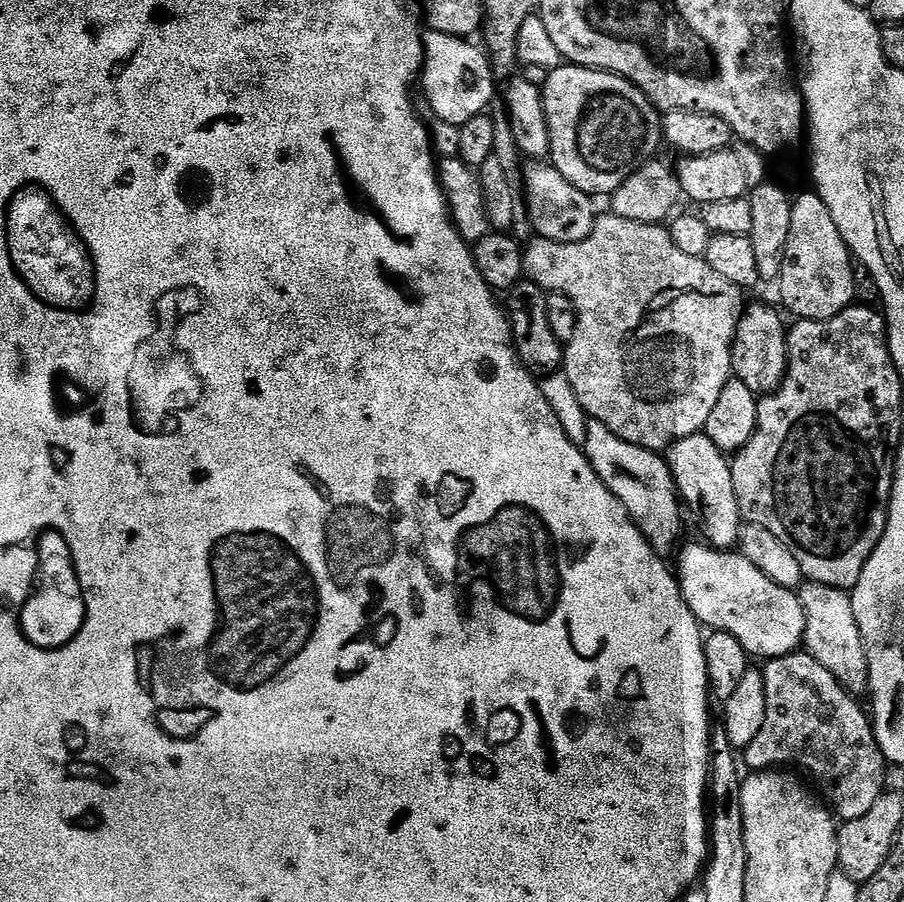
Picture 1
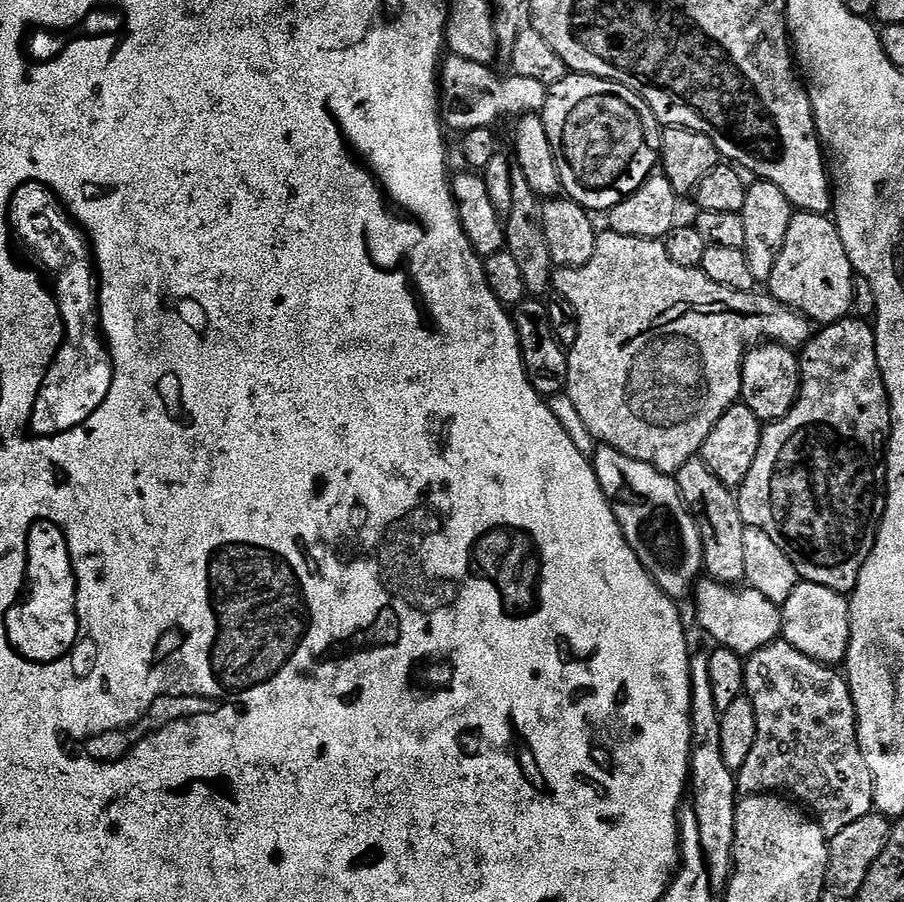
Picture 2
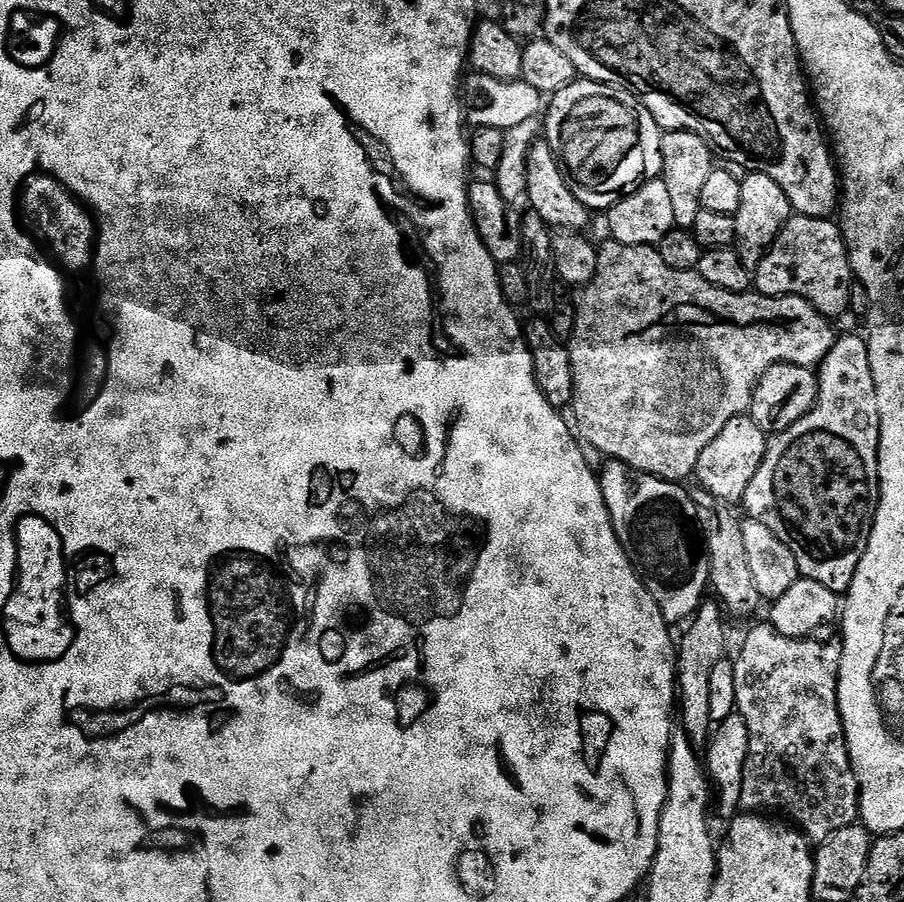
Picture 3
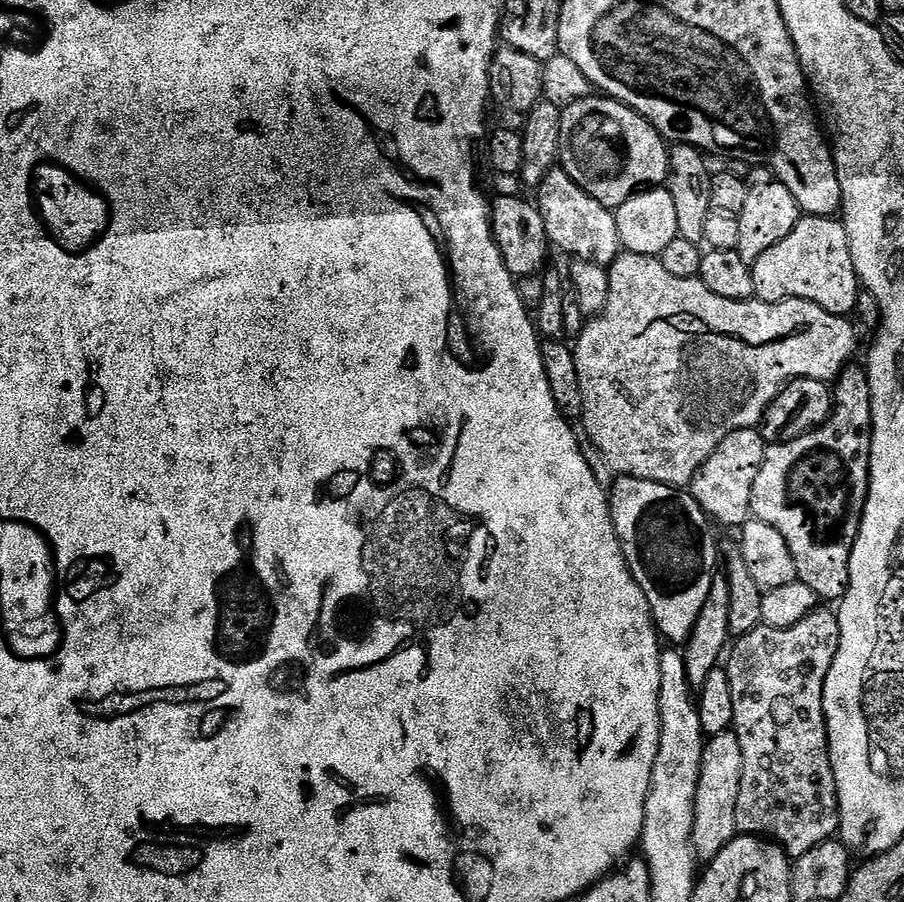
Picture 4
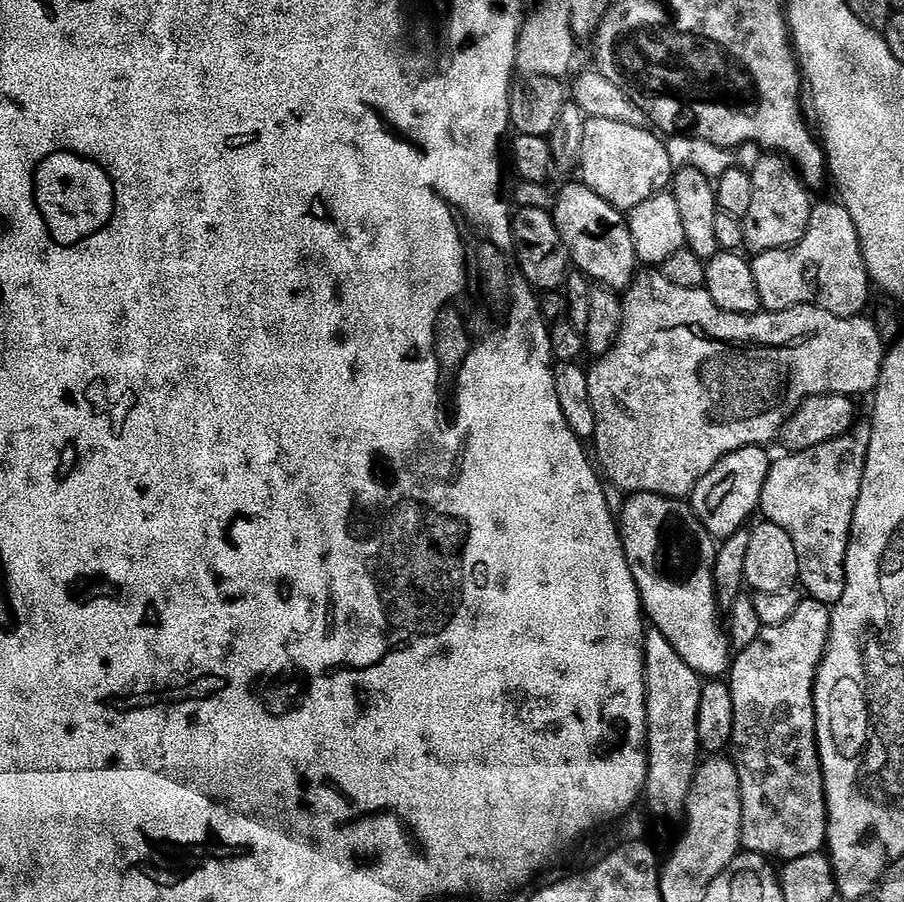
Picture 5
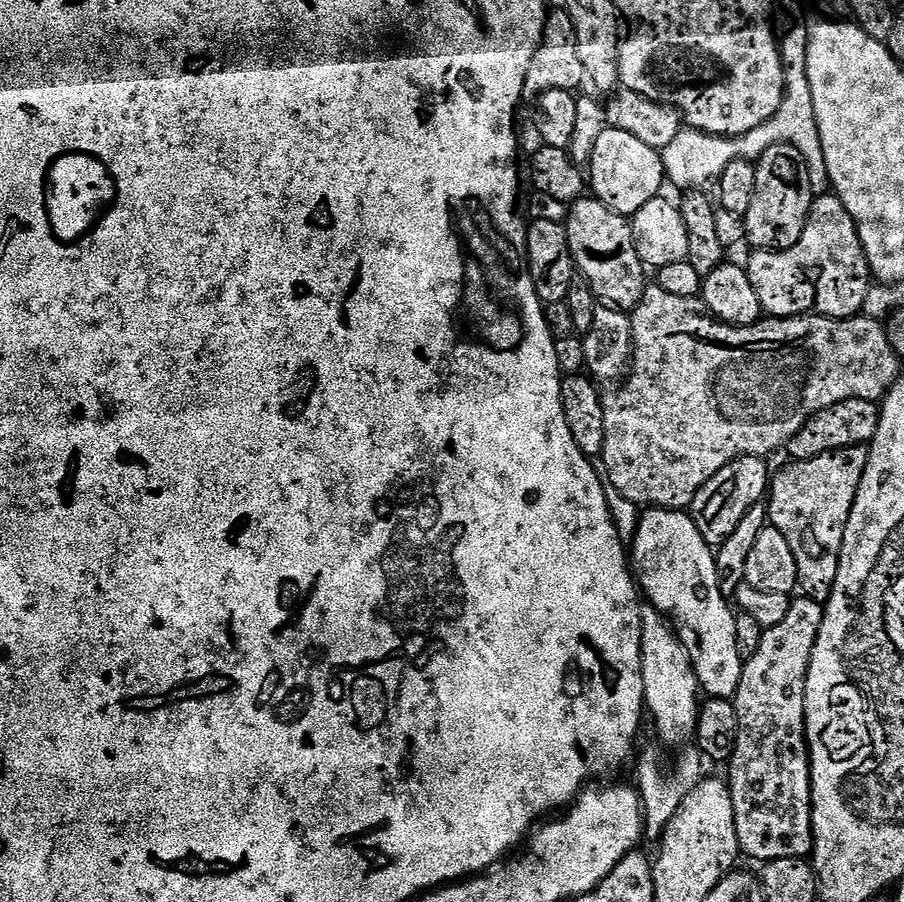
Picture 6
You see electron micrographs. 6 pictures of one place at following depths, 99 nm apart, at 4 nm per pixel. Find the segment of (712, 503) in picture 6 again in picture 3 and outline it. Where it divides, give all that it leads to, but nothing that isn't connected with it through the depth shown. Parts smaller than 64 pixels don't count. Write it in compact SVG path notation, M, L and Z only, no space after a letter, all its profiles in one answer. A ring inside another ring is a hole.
M751 415L730 418L730 422L726 422L725 428L719 432L718 438L714 438L714 442L702 450L694 473L696 484L724 504L739 505L750 482L754 482L754 474L758 474L758 466L762 466L762 458L766 458L769 439L768 433L758 430Z

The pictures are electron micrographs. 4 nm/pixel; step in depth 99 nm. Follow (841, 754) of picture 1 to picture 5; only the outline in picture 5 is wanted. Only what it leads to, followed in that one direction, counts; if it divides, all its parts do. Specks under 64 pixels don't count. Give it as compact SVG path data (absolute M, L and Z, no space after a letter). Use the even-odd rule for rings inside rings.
M811 598L801 599L794 614L790 614L786 622L778 626L764 626L750 646L735 653L736 661L732 664L730 687L734 698L734 730L730 745L730 759L738 770L740 797L742 798L740 846L743 851L757 852L759 856L769 857L776 862L787 862L794 858L802 858L820 852L828 843L828 803L824 797L824 770L820 767L820 752L816 748L816 675L820 664L824 661L824 651L828 648L828 635L831 629L832 614L829 605Z

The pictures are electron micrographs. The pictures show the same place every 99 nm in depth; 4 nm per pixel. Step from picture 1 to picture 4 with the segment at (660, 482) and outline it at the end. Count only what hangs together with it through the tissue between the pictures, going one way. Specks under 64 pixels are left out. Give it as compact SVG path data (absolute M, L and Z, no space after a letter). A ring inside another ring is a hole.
M620 476L619 479L611 485L610 507L612 510L612 521L616 527L616 533L620 539L620 545L622 546L624 557L628 563L628 569L632 571L632 577L638 582L638 586L642 586L642 594L646 594L646 602L650 602L652 622L656 626L657 633L659 633L667 643L668 640L672 643L669 645L683 646L687 644L698 622L698 616L702 614L702 606L706 602L706 594L710 594L712 578L717 575L718 572L718 568L716 568L716 536L712 533L713 525L710 523L708 515L700 509L698 502L692 497L691 491L671 488L665 484L650 482L649 480L634 478L633 476Z

